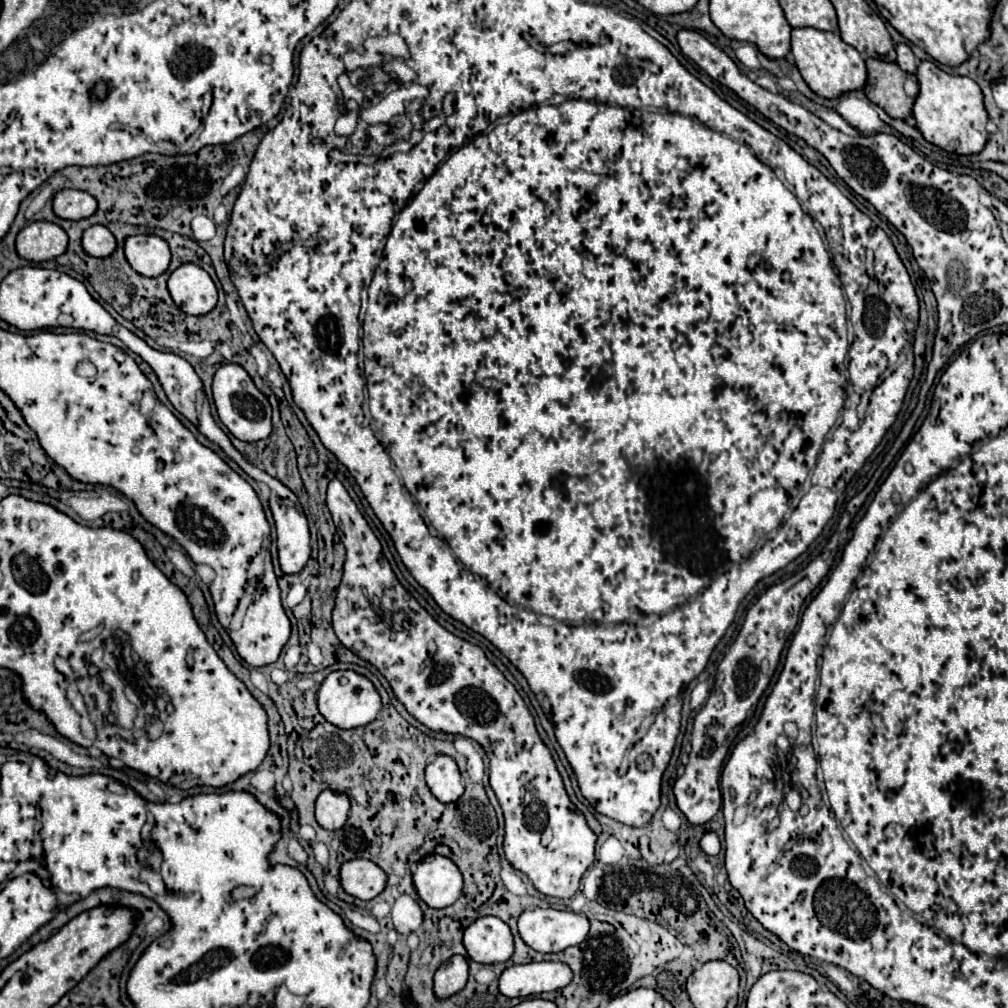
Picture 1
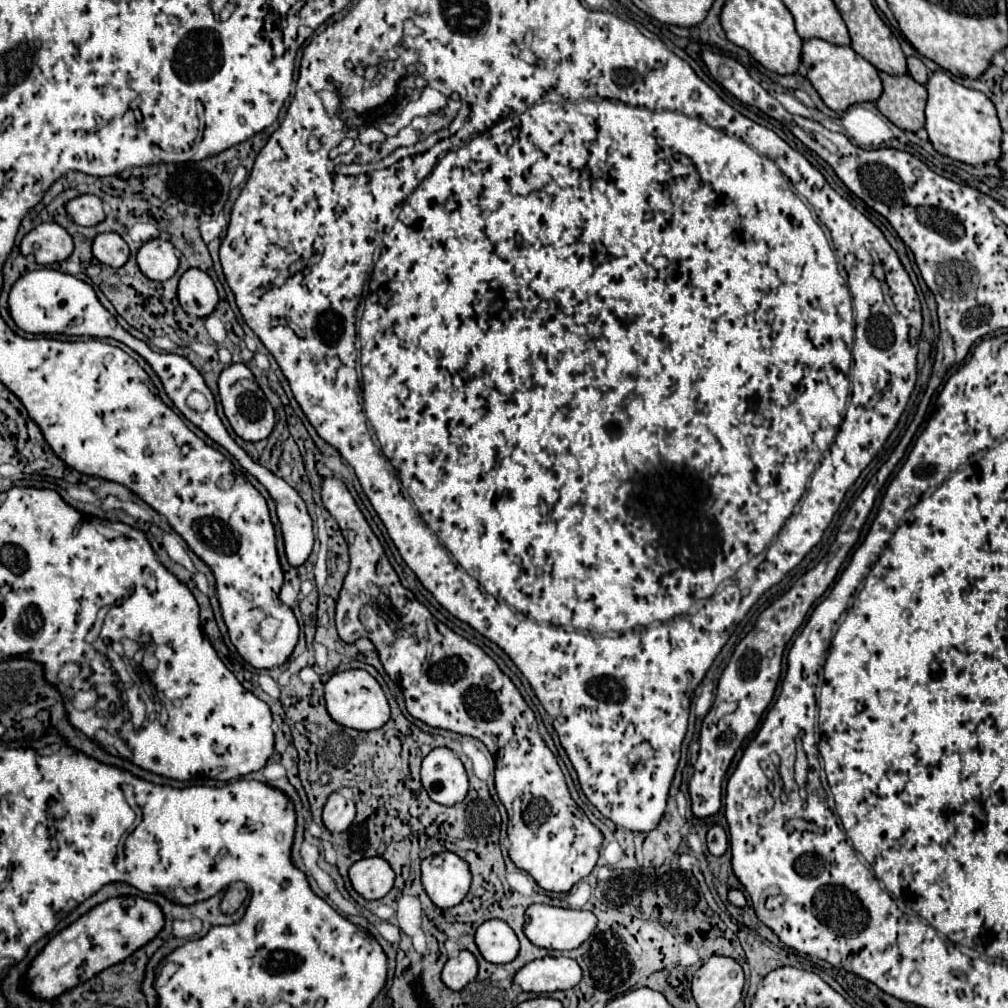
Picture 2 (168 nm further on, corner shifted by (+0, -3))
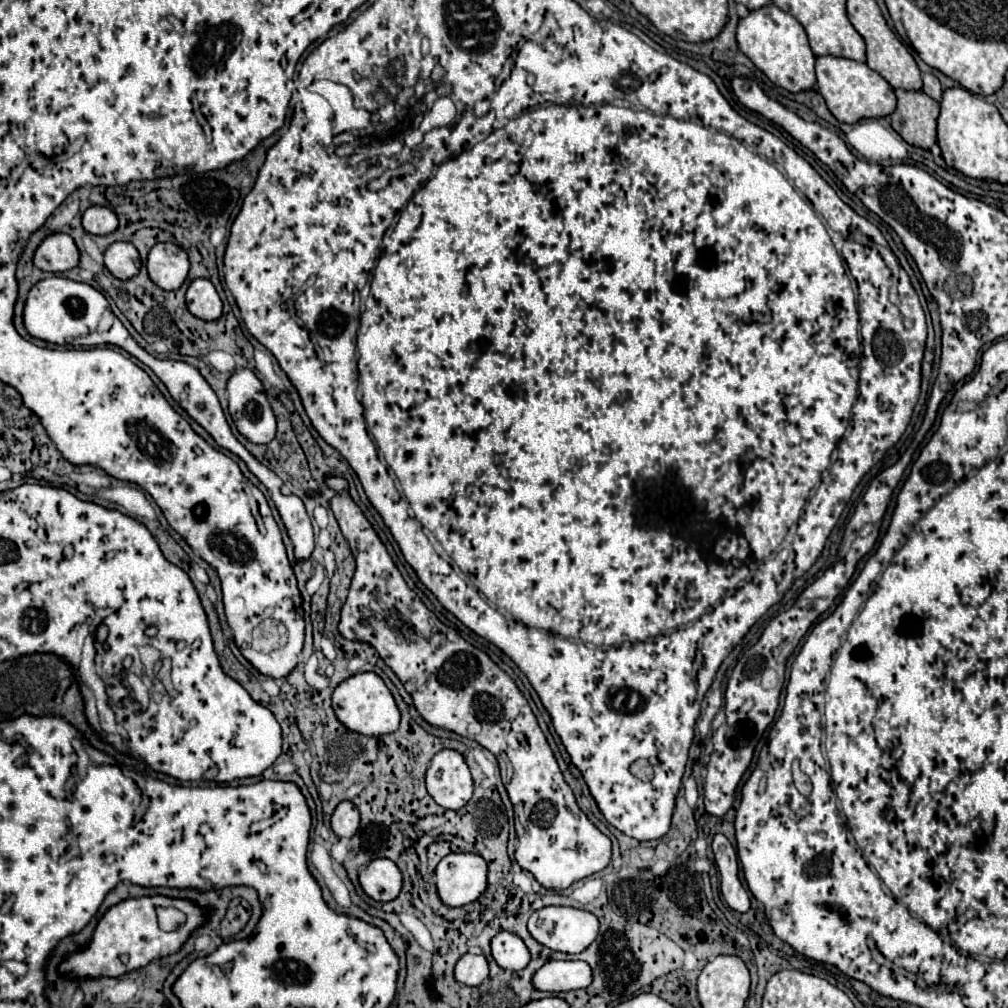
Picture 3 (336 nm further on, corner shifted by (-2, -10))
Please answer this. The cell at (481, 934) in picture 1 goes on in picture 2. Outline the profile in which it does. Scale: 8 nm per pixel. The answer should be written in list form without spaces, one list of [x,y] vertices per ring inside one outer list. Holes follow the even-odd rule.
[[[500,919],[484,921],[476,929],[476,945],[482,957],[490,963],[510,963],[518,955],[518,939],[508,923]]]

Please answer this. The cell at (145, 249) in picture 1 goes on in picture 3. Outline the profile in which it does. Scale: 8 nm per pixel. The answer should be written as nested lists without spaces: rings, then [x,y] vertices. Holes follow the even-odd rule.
[[[156,244],[148,254],[150,280],[162,290],[178,290],[184,284],[188,270],[188,254],[176,244]]]

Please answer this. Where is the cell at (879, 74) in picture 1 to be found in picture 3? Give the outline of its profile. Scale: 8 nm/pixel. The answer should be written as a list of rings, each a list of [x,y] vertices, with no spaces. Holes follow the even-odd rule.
[[[896,90],[898,106],[894,110],[892,128],[912,146],[928,150],[936,144],[936,120],[940,104],[924,92]]]

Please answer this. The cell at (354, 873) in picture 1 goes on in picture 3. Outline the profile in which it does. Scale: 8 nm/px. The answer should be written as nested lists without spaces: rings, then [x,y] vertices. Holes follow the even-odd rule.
[[[376,858],[360,872],[360,884],[374,900],[390,902],[400,894],[402,874],[392,860]]]

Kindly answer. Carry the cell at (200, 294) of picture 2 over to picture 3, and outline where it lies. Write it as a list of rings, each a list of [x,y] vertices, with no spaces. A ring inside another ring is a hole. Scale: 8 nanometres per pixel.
[[[198,278],[186,292],[188,310],[200,320],[218,320],[222,316],[222,300],[210,280]]]

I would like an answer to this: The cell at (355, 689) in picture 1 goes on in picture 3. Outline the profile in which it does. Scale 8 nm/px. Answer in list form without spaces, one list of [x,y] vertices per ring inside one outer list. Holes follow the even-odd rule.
[[[374,672],[354,674],[348,680],[344,680],[332,694],[332,706],[336,710],[338,720],[346,728],[366,734],[366,736],[392,734],[398,730],[398,724],[400,724],[400,710],[394,702],[394,696],[388,690],[388,686],[384,684],[384,680]]]

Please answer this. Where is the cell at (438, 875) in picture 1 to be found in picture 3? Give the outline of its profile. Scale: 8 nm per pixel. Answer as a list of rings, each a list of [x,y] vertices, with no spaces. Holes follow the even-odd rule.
[[[472,852],[448,854],[436,868],[436,886],[446,906],[466,906],[484,894],[488,886],[488,864]]]

